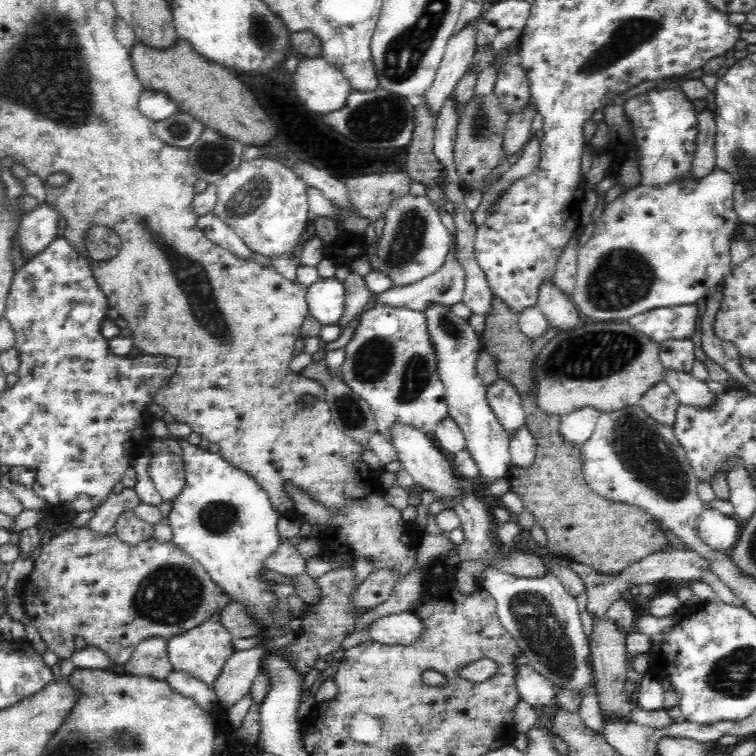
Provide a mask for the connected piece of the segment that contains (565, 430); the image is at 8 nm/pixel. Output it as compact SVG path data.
M584 407L565 414L559 422L560 437L566 443L580 448L594 432L600 413L598 409Z

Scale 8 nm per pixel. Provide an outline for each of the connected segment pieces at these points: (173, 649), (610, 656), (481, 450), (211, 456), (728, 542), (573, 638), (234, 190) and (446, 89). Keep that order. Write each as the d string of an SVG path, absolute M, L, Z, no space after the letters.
M220 610L216 611L214 616L204 624L166 639L166 655L172 663L173 670L192 675L192 677L208 685L208 688L212 691L216 679L220 676L226 664L226 660L236 652L234 643L232 643L233 636L228 632L228 629L220 624L218 614L220 614Z
M596 619L593 622L591 635L591 652L593 656L593 670L596 678L597 700L605 722L632 722L631 699L624 691L626 678L626 633L610 619Z
M430 305L425 311L427 332L438 356L437 374L445 386L449 416L465 434L465 450L478 467L478 475L487 484L509 478L512 470L508 435L492 412L486 398L486 387L476 376L475 363L479 355L478 337L467 321L448 311L444 305Z
M164 420L153 422L151 428L154 438L163 437L176 441L183 450L185 485L180 496L172 501L172 510L167 516L167 522L173 530L171 541L206 569L219 590L224 591L230 600L242 605L252 615L252 619L258 621L260 634L255 636L259 639L256 647L263 649L267 643L276 638L271 630L280 627L280 624L275 622L275 612L280 605L287 604L286 597L275 595L273 592L275 583L265 579L262 572L266 569L264 561L282 542L277 527L282 514L273 510L268 493L262 490L247 472L232 466L220 453L193 445L183 436L174 436Z
M712 508L703 509L697 524L700 540L715 551L726 551L734 547L740 535L738 522Z
M488 566L481 573L481 586L484 587L496 601L502 626L513 636L518 643L521 652L527 656L529 663L553 686L573 688L584 692L586 684L590 682L590 668L586 663L588 658L588 643L582 629L580 611L576 605L576 599L568 593L557 577L547 572L542 578L515 577L506 574L492 566Z
M266 156L243 160L236 170L215 182L217 201L213 210L220 221L232 228L245 246L258 254L286 254L298 246L304 226L311 224L307 186L295 172Z
M470 21L449 38L432 86L423 94L427 108L436 116L444 100L447 100L448 94L455 89L457 82L477 61L475 56L477 32L473 27L474 23Z

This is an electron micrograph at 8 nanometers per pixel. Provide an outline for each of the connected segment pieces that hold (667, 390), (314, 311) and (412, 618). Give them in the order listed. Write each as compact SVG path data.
M664 380L656 382L652 388L648 388L638 404L648 413L655 422L672 426L676 416L676 406L679 400L672 392L670 385Z
M336 277L320 278L307 288L309 314L320 324L336 324L344 312L345 289Z
M411 609L381 617L369 627L371 640L386 645L414 644L424 632L423 622Z

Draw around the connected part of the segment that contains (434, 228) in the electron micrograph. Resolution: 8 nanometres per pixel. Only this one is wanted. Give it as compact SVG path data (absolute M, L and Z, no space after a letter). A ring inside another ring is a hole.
M412 194L395 200L389 206L382 219L386 220L384 233L380 240L375 271L382 271L394 286L409 286L438 272L450 252L450 235L441 220L441 214L428 197L416 197Z

